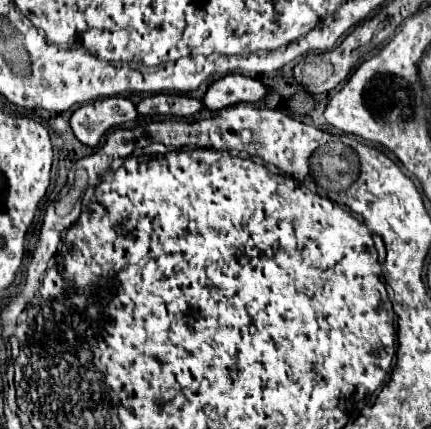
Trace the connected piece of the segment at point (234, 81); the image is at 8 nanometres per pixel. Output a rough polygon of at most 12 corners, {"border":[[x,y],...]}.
{"border":[[227,74],[209,84],[201,102],[221,110],[257,102],[269,90],[259,80]]}

